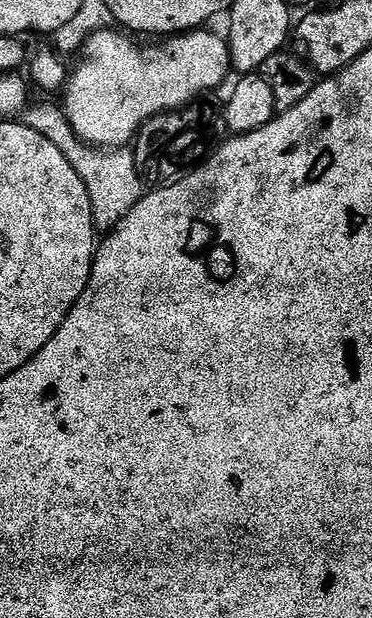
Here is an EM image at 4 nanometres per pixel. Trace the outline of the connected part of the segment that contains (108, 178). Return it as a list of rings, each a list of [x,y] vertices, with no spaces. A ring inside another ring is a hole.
[[[56,103],[34,104],[25,112],[27,127],[37,130],[37,134],[45,134],[45,138],[49,138],[49,142],[53,142],[53,146],[57,146],[57,150],[61,150],[65,158],[69,158],[69,166],[77,170],[81,182],[85,182],[85,190],[89,190],[96,233],[111,232],[119,225],[121,218],[125,218],[125,214],[129,214],[129,210],[133,210],[133,206],[137,206],[139,199],[145,195],[145,181],[139,177],[134,151],[127,146],[104,150],[87,144],[80,140],[73,130],[62,107]]]

